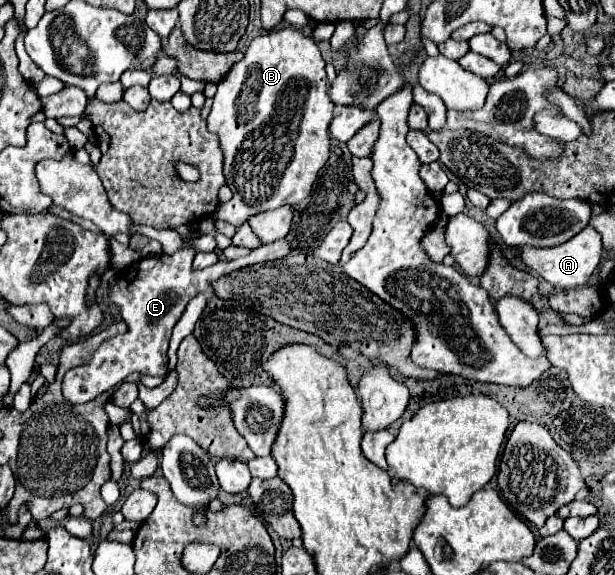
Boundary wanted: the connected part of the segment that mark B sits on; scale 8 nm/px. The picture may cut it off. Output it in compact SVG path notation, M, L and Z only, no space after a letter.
M320 22L313 29L313 37L307 37L295 27L285 27L255 37L247 47L243 59L237 61L219 81L211 113L207 117L207 129L219 139L219 147L225 159L223 173L227 179L227 187L233 191L233 199L219 205L219 209L215 211L217 219L225 219L239 227L251 215L281 205L295 205L311 193L319 169L329 159L329 125L333 121L335 107L331 97L327 95L325 61L315 41L329 40L335 28L336 23Z

